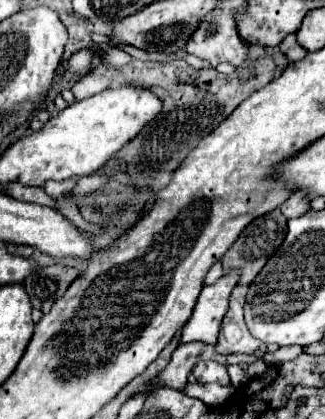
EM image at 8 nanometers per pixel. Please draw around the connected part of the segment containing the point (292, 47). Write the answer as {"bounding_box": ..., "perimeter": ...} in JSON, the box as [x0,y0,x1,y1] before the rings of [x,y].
{"bounding_box":[279,35,307,61],"perimeter":[[[287,35],[287,39],[283,39],[283,43],[279,45],[279,49],[285,53],[285,57],[289,61],[299,61],[299,59],[303,59],[307,55],[307,51],[303,47],[299,47],[295,35]]]}

